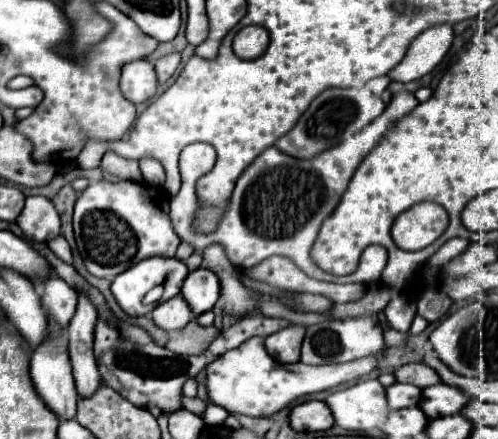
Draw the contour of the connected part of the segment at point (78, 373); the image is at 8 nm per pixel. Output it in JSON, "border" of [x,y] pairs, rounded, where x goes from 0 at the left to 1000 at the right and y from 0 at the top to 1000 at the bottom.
{"border":[[[161,670],[157,706],[137,743],[137,802],[149,843],[157,902],[181,902],[201,875],[201,847],[189,820],[189,747],[197,733],[193,702]]]}

